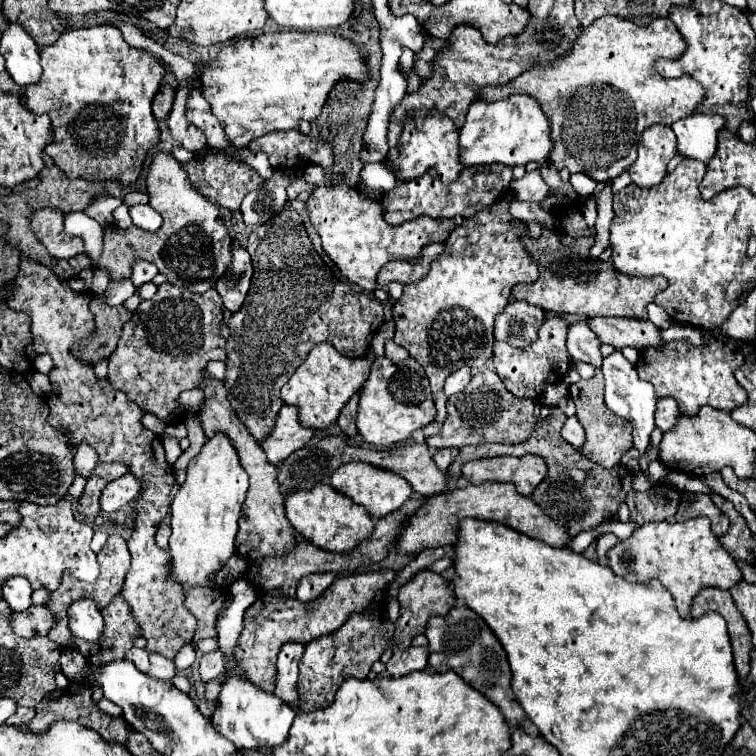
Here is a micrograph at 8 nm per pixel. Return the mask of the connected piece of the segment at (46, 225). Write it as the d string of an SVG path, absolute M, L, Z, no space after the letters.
M42 208L32 216L32 230L54 258L74 258L88 254L84 240L64 232L64 212L58 208Z

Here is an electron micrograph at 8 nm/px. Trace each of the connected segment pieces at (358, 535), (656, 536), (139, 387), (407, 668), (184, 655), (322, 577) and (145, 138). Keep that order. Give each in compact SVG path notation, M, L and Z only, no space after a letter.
M316 484L310 490L294 492L286 498L286 516L294 530L308 540L310 544L326 550L326 552L350 552L354 550L364 538L368 538L374 530L374 522L368 516L366 508L354 504L346 496L340 496L328 484Z
M698 518L698 520L688 520L688 522L650 522L644 524L642 528L634 530L628 540L618 542L610 552L608 552L610 568L616 572L616 576L628 580L628 582L650 582L650 580L660 580L660 584L672 594L676 608L682 618L690 618L690 606L694 596L702 588L720 588L720 590L730 590L738 582L742 582L742 572L736 564L736 560L722 548L718 536L710 530L710 520Z
M164 282L152 300L144 300L138 310L132 314L130 322L126 322L122 330L122 338L110 356L108 364L108 380L116 390L128 394L142 410L156 414L168 424L178 422L182 416L182 408L176 404L176 398L184 390L192 390L202 380L202 370L208 360L226 360L226 338L228 330L228 312L222 306L222 298L214 288L204 294L186 292L186 288L178 288L170 282Z
M396 648L392 658L386 662L386 670L390 676L406 676L414 670L424 670L428 664L428 648Z
M190 644L182 646L182 648L178 650L174 662L176 662L176 670L178 670L178 672L188 670L188 668L194 664L194 648L190 648Z
M324 572L324 574L310 574L306 578L302 578L298 582L298 592L296 592L296 598L300 602L310 602L314 598L318 598L334 580L334 574L332 572Z
M110 24L66 30L52 46L40 48L40 56L44 68L42 80L26 86L26 104L36 114L48 114L52 120L54 142L48 144L44 152L70 178L86 178L94 182L118 180L122 184L132 184L142 170L146 152L160 140L160 130L150 106L166 74L164 64L150 52L128 46L122 32Z

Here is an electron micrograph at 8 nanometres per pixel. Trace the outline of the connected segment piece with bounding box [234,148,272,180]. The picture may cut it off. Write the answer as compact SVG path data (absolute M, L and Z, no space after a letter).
M234 148L234 150L244 158L244 162L246 162L250 168L258 170L260 176L264 176L264 180L272 176L272 168L270 168L270 164L268 164L270 160L268 160L268 156L266 156L264 152L256 152L256 150L250 150L250 148Z

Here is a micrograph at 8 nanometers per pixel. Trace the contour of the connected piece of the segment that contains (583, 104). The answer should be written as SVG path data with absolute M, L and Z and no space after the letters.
M602 16L592 26L582 28L582 34L574 42L570 54L566 54L556 64L534 66L522 76L514 78L504 86L486 86L482 88L482 100L494 102L508 98L512 94L534 96L550 120L550 138L554 140L554 150L550 152L550 162L562 170L584 172L598 182L614 180L624 170L628 170L636 160L636 146L646 128L652 124L674 124L680 118L686 118L698 110L698 104L706 98L702 84L694 78L664 78L656 72L654 64L658 58L678 58L686 50L682 34L674 28L674 22L668 18L656 18L646 26L636 26L634 22L620 16Z

